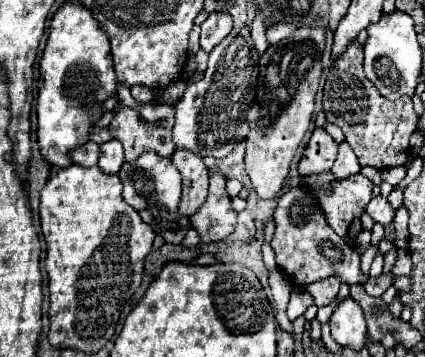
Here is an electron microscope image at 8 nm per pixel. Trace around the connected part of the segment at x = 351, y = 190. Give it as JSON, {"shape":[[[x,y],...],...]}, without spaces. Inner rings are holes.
{"shape":[[[327,171],[327,173],[319,173],[319,175],[311,175],[311,177],[303,177],[301,179],[305,185],[309,185],[311,193],[317,197],[323,213],[325,213],[325,219],[327,223],[335,229],[335,233],[339,233],[345,243],[353,245],[355,243],[355,237],[357,233],[361,233],[361,213],[365,211],[367,203],[371,201],[371,187],[373,183],[363,177],[361,173],[355,173],[355,175],[349,175],[347,179],[333,179],[333,175]]]}

